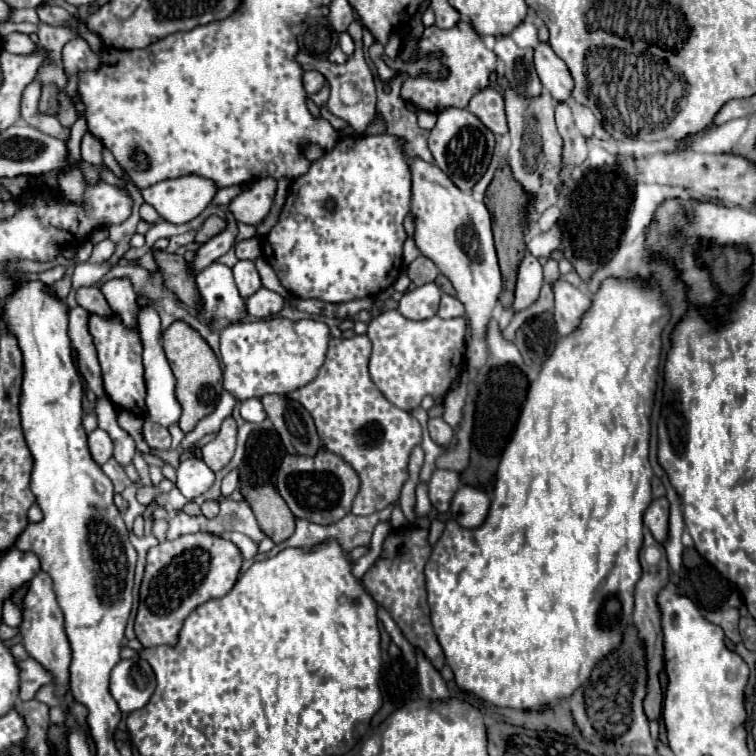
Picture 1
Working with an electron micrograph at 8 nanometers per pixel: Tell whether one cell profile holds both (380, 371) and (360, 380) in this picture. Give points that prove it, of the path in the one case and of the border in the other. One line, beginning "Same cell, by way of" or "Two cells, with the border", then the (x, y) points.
Two cells, with the border (366, 335), (372, 344), (372, 354), (369, 360), (371, 380), (385, 395), (385, 398), (395, 404), (397, 408), (415, 412)

